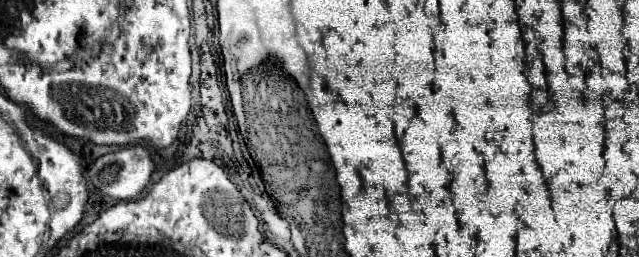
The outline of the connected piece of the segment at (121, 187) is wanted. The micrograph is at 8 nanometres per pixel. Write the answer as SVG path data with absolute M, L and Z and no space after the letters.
M136 144L136 146L126 146L122 150L116 150L116 152L110 152L106 156L100 156L92 164L88 176L90 176L92 184L100 192L104 192L108 196L114 196L118 200L132 200L132 198L140 196L150 186L154 170L156 170L156 162L152 158L152 152L146 146Z

